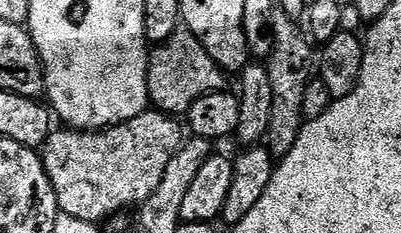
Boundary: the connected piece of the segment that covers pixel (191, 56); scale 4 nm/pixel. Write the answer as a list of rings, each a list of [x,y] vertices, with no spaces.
[[[181,26],[162,44],[156,45],[149,54],[149,69],[147,70],[147,90],[149,103],[156,111],[166,114],[188,113],[192,104],[203,94],[220,92],[226,87],[226,73],[203,50],[199,38],[191,34],[189,29]]]

